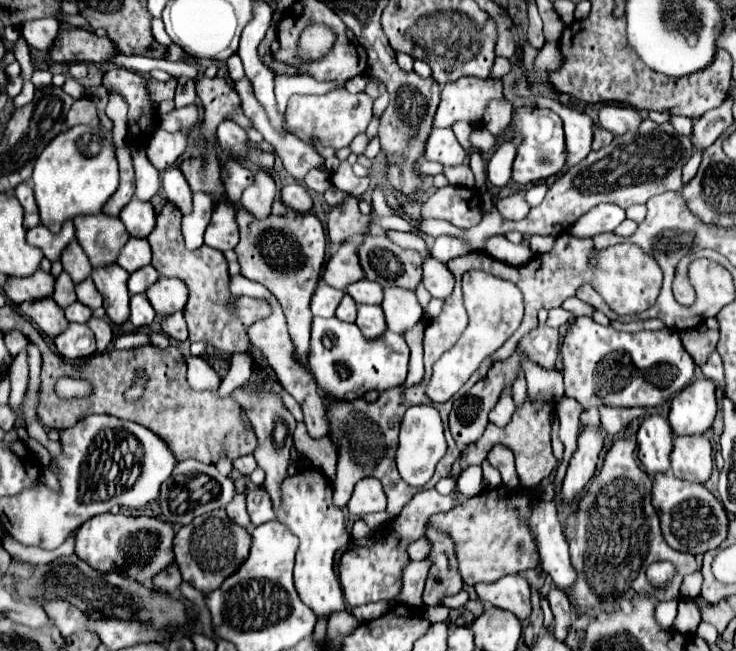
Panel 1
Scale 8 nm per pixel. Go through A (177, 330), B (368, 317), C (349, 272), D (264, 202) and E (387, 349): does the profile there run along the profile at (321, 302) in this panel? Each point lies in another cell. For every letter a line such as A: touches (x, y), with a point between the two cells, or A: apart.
A: apart
B: apart
C: touches (331, 286)
D: apart
E: touches (324, 316)

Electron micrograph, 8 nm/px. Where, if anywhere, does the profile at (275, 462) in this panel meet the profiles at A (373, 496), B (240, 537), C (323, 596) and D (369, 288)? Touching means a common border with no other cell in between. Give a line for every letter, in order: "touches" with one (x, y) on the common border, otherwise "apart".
A: apart
B: apart
C: touches (282, 495)
D: apart

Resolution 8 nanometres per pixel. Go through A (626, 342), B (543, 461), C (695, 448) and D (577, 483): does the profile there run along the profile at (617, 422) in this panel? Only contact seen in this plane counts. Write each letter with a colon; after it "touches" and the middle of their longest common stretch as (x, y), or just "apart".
A: touches (621, 406)
B: apart
C: apart
D: touches (603, 430)

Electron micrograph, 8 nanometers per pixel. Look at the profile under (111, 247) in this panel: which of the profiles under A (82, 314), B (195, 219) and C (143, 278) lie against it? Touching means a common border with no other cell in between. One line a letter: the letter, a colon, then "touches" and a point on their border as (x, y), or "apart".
A: apart
B: apart
C: apart

